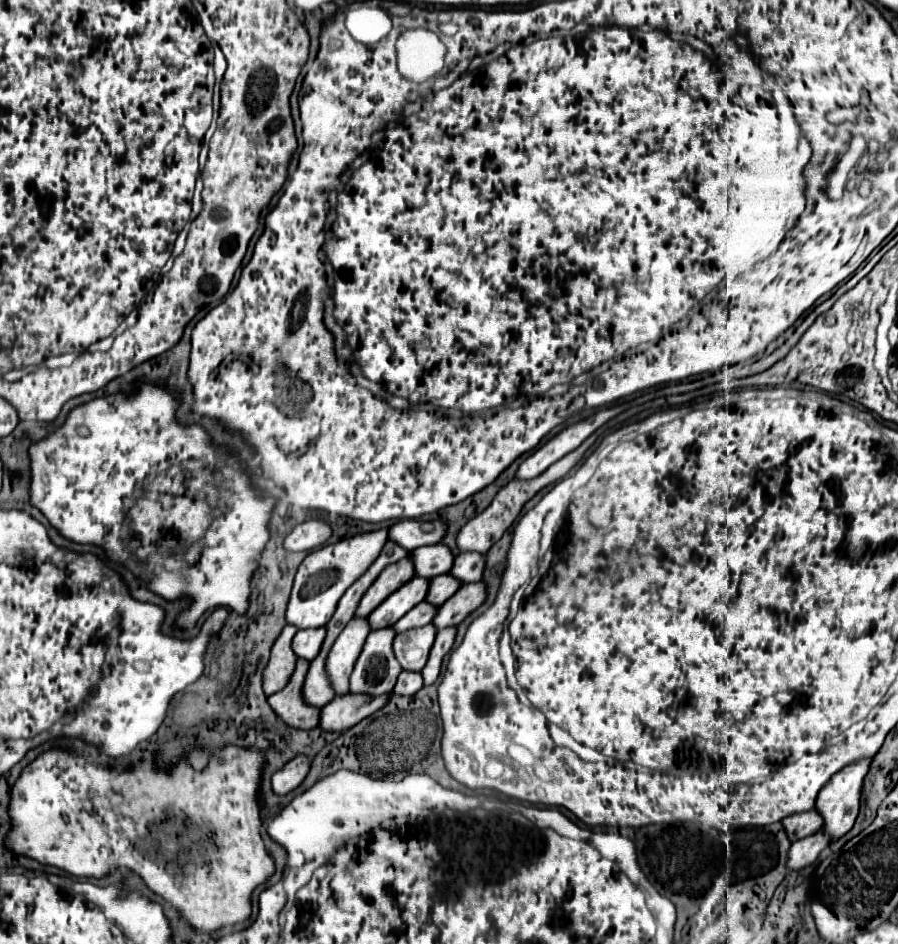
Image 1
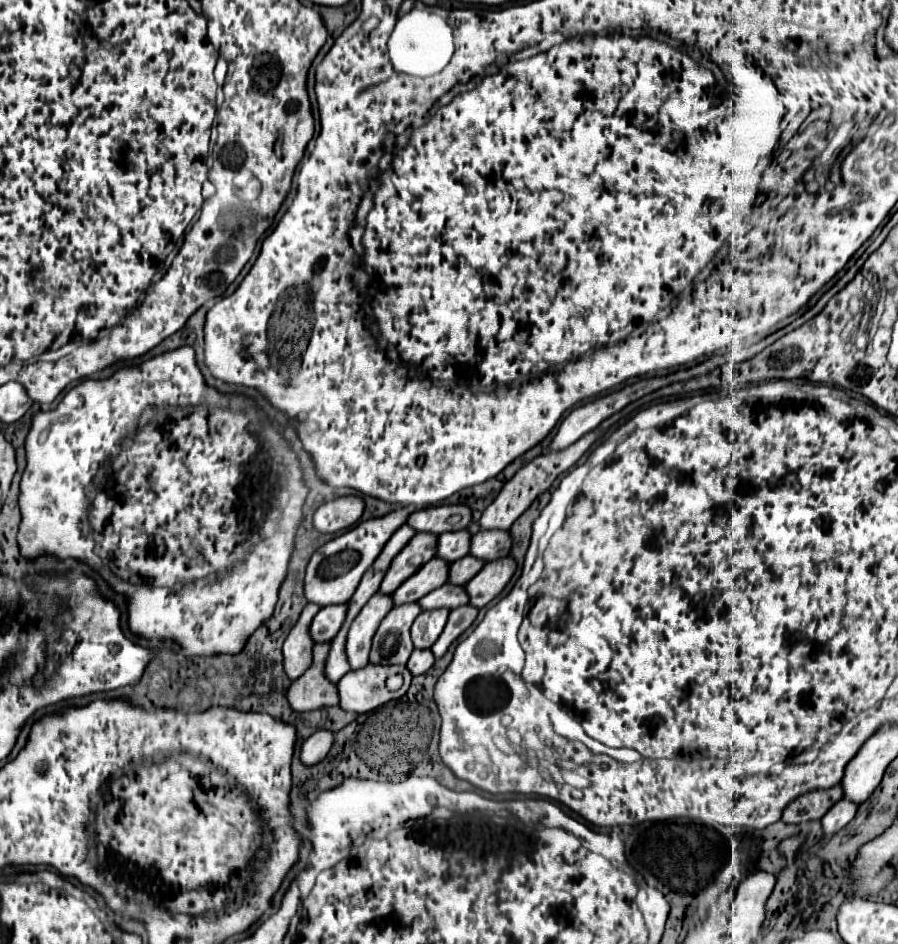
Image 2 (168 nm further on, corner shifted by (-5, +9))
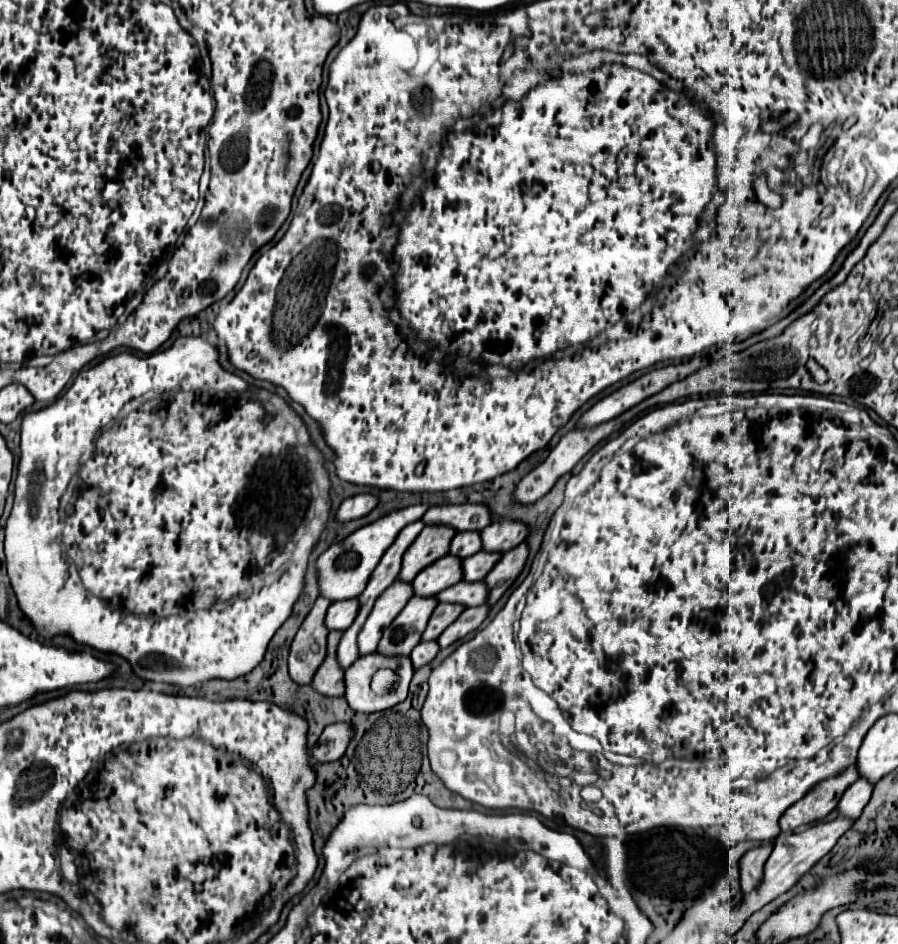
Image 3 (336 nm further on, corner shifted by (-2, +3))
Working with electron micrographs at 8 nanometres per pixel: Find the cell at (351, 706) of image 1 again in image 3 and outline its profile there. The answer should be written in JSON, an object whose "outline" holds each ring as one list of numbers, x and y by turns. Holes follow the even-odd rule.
{"outline":[[373,652,371,656,359,656,355,660,355,664,351,668,347,668,345,672,345,700,349,704,351,710,355,712,365,712,365,714,371,714,371,712,381,712,381,710,387,710,399,702,403,702,407,698,407,690,409,690,409,682,411,682,411,676,413,676,413,666,411,666,411,660,409,658,385,658,385,656,379,656,377,652],[381,668,389,668,393,670,395,674,399,674,399,686,391,692,385,692,385,694,375,694,369,684,371,684,371,678,377,670]]}

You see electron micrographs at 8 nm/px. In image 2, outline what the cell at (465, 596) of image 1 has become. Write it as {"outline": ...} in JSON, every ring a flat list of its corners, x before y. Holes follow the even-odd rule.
{"outline":[[512,556,486,562,484,568,466,584,466,590,470,594,470,604,482,608,490,600,494,600,510,582,514,570,516,570,516,562]]}

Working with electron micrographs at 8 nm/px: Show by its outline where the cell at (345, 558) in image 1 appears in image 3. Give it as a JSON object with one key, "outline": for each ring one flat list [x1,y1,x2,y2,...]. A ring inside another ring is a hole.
{"outline":[[417,504,417,506,409,506,403,510,395,510,359,530,355,530,353,534,349,534,343,542,331,544,319,558,317,558,317,584,319,584,319,596,331,600,331,602,339,602,339,600,349,600,349,598,357,598,363,588,367,586,367,580,371,576,371,572,375,570,375,566,379,564,381,556,385,554,385,550,393,544,395,536,411,522,421,520,421,516,425,514,427,506,425,504]]}

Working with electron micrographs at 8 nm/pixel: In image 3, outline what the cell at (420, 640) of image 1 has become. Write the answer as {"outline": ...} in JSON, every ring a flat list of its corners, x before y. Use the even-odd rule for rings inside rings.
{"outline":[[439,604,439,606,433,610,431,618,429,618,427,628,425,628,423,634,421,634,421,640,423,640,423,642,437,640,437,638,441,636,441,632,463,612,463,608,465,608,465,606,461,606,461,604]]}

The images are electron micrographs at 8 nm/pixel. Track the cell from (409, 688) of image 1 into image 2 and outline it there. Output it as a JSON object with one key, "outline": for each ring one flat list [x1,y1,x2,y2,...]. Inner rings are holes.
{"outline":[[414,648,410,660,408,660,408,670,418,676,418,674,424,674,432,664,434,664,434,654,430,648]]}

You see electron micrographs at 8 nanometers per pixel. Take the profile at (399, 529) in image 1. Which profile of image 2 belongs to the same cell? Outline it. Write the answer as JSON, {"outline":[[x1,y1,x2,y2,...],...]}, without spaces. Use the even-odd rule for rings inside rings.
{"outline":[[446,504,446,506,432,506,424,510,416,510,410,514,408,524,416,532,454,532,464,530,472,520,472,510,464,504]]}

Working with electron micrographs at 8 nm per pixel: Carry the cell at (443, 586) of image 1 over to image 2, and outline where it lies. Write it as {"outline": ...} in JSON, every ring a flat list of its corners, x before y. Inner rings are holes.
{"outline":[[468,554,468,556,464,556,464,558,460,558,460,560,450,564,450,578,448,578,448,582,450,584,458,584,458,586,468,584,482,570,482,566,484,566,482,560,478,560,478,558]]}

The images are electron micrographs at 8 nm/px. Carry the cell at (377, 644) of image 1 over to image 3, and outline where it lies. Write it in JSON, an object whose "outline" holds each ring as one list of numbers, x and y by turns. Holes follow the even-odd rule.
{"outline":[[413,596,399,616,385,628,377,652,383,656,409,656,411,650,419,644,419,634,427,626,431,612,439,602,431,598]]}

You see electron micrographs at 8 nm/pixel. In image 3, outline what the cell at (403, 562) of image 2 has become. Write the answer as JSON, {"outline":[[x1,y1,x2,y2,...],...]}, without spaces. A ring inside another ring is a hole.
{"outline":[[423,528,421,534,415,538,415,542,407,548,403,556,403,566,397,580,413,582,413,578,423,568,427,568,429,564,445,556,451,536,455,536,451,528]]}

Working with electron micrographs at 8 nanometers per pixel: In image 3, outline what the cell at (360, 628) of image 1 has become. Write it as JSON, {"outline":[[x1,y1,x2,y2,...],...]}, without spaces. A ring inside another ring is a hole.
{"outline":[[395,580,375,602,369,618,365,620,359,636,357,636,357,646,359,646,359,656,371,654,377,648,377,642,383,634,383,630,393,622,393,618,403,610,407,600,413,596,411,584]]}

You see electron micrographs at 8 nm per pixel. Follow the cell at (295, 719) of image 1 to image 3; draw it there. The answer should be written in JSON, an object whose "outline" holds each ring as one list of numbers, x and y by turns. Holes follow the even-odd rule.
{"outline":[[329,632,327,636,327,656,319,670,313,676,311,686,323,694,323,696,343,696,343,672,339,672,339,666,335,664,335,648,339,642,341,632]]}

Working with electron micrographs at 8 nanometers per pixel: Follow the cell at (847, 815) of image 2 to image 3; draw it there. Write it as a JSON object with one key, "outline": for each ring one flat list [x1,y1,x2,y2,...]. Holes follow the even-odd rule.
{"outline":[[859,778,855,784,851,784,845,790,843,798,837,804,837,814,843,816,843,818,849,818,849,820,859,818,865,804,867,804,867,800,871,798,871,792,873,792,873,786]]}

